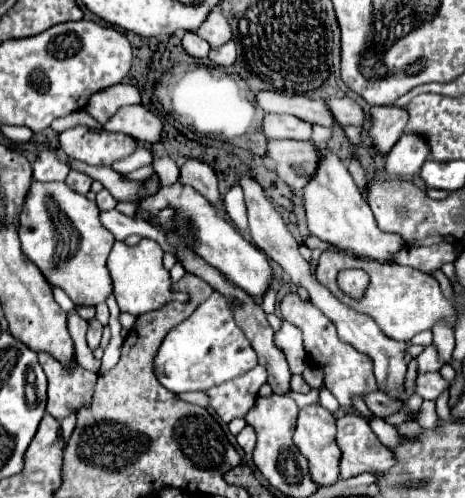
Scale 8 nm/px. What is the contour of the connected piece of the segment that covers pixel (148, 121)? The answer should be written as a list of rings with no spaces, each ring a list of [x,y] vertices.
[[[139,104],[119,108],[119,112],[111,120],[107,120],[103,128],[113,132],[125,132],[129,136],[135,136],[135,140],[141,142],[155,144],[161,140],[161,122]]]

